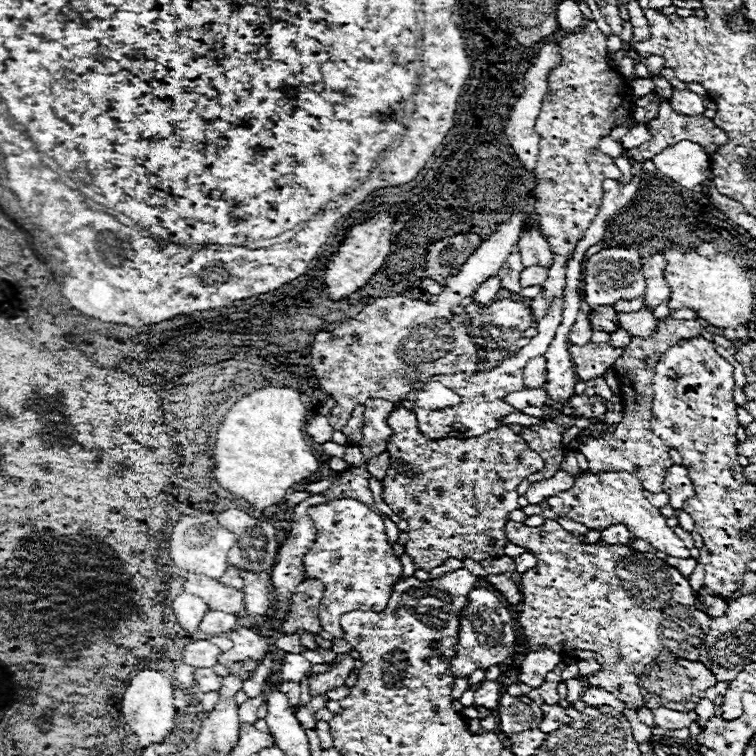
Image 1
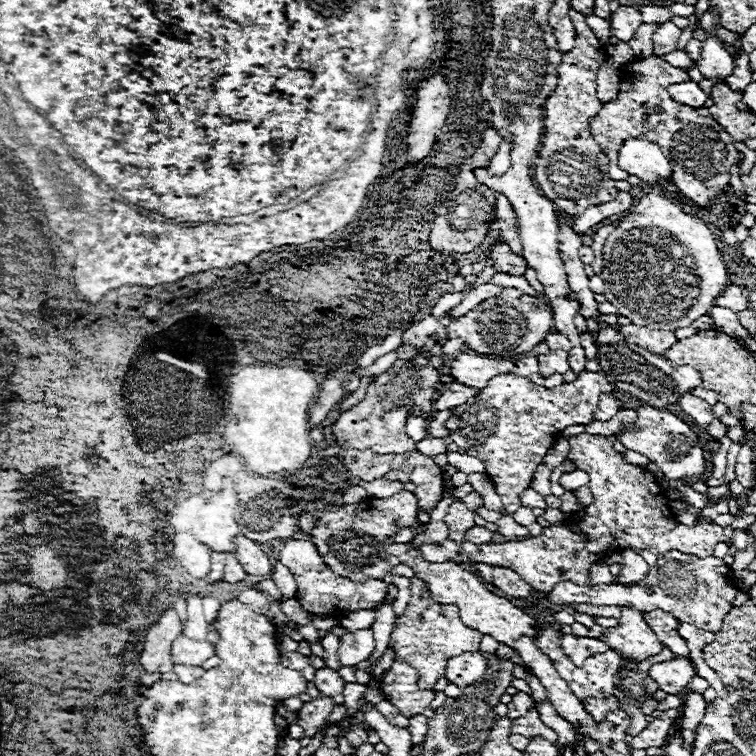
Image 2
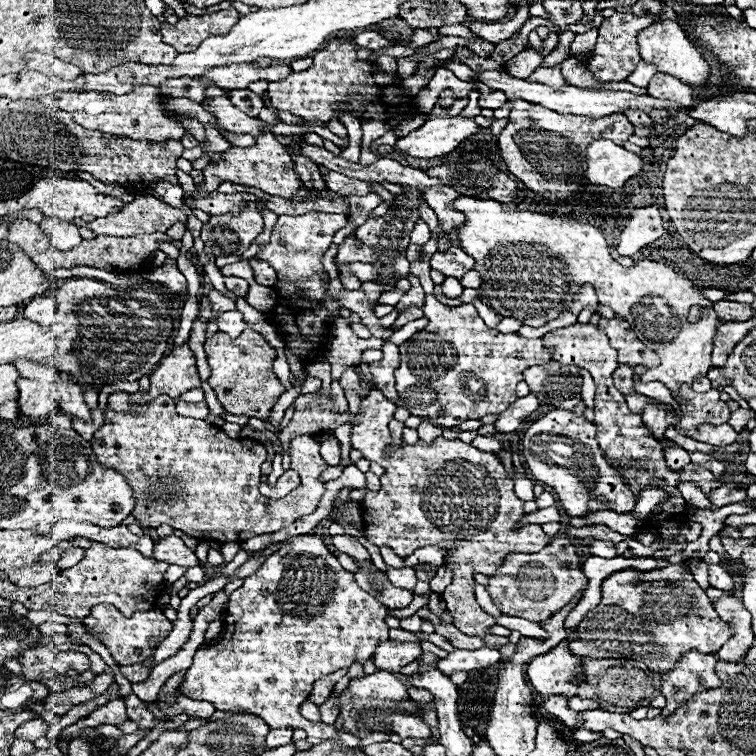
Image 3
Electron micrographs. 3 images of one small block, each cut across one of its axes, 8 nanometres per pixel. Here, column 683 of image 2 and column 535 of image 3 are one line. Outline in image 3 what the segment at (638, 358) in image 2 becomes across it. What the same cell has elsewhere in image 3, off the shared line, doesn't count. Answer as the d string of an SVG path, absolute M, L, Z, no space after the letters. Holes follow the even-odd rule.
M556 362L530 366L524 370L524 382L542 404L554 408L570 410L570 406L576 406L582 400L582 376L578 366L566 366L566 370L560 370L560 364Z

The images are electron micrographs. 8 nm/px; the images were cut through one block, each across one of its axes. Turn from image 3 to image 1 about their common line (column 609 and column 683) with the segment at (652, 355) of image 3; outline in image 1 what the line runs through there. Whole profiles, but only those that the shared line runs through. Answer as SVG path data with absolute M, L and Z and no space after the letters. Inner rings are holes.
M660 320L656 324L656 332L650 338L638 338L632 336L630 344L624 348L624 354L614 362L614 370L620 376L620 382L624 386L624 392L628 390L628 394L624 394L624 418L618 424L618 428L610 434L604 434L602 438L590 438L588 442L584 442L580 446L580 452L586 456L588 464L592 470L596 472L610 472L610 470L624 470L634 474L640 484L644 486L644 490L648 492L662 492L664 490L664 468L672 466L670 454L668 454L668 446L664 446L660 442L660 438L654 436L654 432L650 430L650 416L652 416L652 402L654 402L654 368L660 360L660 356L674 346L680 338L692 338L692 336L700 336L702 330L702 322L700 320Z

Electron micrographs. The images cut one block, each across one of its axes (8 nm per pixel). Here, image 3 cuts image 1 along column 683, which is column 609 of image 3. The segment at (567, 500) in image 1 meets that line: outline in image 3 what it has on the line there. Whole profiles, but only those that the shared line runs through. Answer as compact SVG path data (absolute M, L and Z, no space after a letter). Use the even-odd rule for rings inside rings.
M592 540L590 554L592 556L602 556L602 558L614 558L616 556L616 544L604 542L604 540Z

